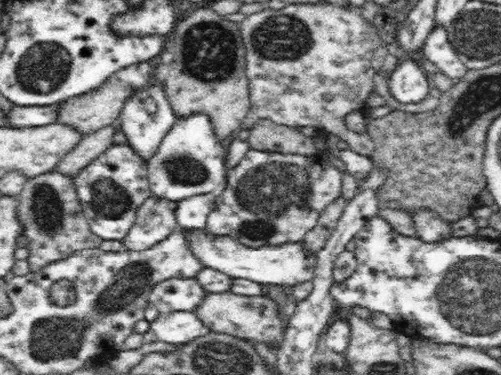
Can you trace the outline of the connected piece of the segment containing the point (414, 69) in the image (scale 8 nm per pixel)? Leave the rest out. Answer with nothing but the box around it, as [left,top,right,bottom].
[388,59,431,104]

